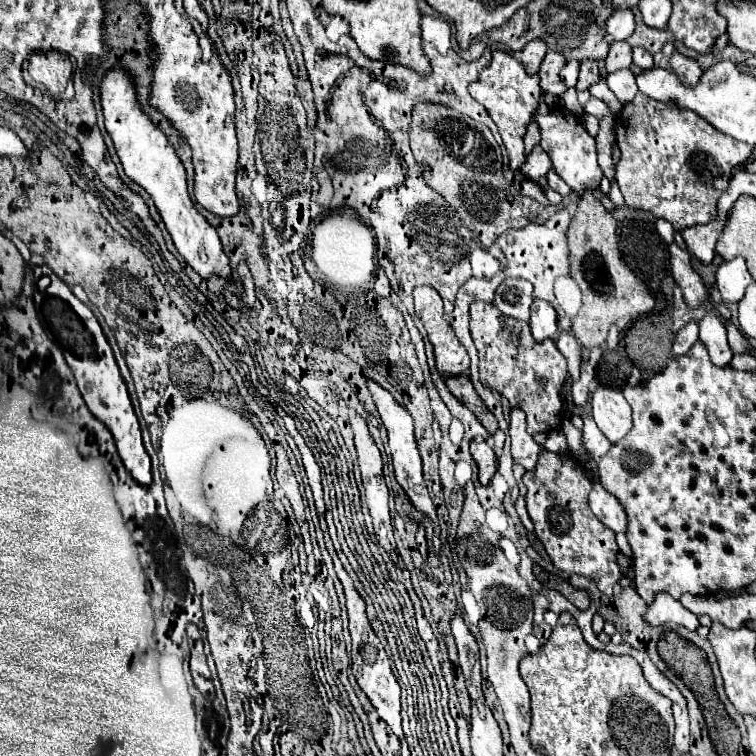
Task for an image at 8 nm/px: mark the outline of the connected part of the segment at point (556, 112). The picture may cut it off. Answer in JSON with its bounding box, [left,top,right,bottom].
[533,107,603,193]

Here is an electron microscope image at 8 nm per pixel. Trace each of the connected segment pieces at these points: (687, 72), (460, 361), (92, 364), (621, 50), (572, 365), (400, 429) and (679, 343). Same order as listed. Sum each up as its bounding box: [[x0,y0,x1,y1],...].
[[669,53,701,83],[415,287,469,377],[41,275,151,485],[605,41,631,73],[557,331,581,381],[367,379,441,549],[673,323,699,355]]

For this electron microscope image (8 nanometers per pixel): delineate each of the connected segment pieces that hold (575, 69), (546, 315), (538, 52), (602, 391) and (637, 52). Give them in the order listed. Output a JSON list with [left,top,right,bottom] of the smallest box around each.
[[561,59,579,87],[529,299,557,341],[521,39,547,75],[591,385,631,443],[633,47,653,69]]

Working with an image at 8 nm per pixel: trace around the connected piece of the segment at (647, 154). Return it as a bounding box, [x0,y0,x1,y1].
[615,93,753,231]

